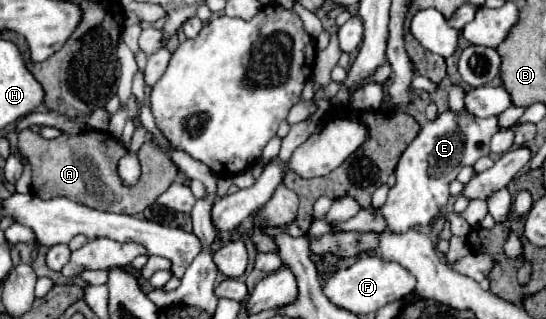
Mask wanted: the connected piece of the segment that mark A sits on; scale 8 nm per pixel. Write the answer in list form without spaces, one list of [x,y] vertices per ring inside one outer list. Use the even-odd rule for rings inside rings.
[[[20,130],[18,134],[18,150],[32,166],[32,192],[40,198],[72,198],[72,202],[80,202],[88,208],[114,212],[114,214],[140,214],[144,208],[156,202],[156,198],[174,182],[178,170],[172,160],[162,154],[152,142],[146,142],[140,152],[142,176],[136,186],[124,186],[116,164],[126,154],[126,150],[116,142],[108,132],[84,130],[78,136],[58,136],[54,140],[44,140],[32,130]]]

